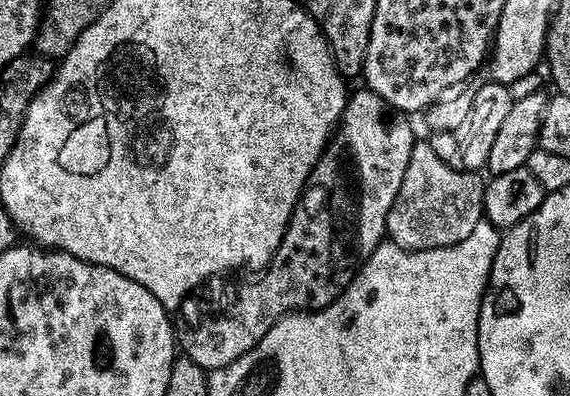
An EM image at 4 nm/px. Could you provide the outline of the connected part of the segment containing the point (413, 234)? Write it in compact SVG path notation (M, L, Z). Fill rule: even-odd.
M413 141L410 164L406 164L406 176L402 176L402 188L398 188L398 196L394 196L394 204L388 213L387 237L404 250L442 248L466 240L484 218L484 182L476 178L479 177L473 171L450 168L450 164L434 152L431 141Z

